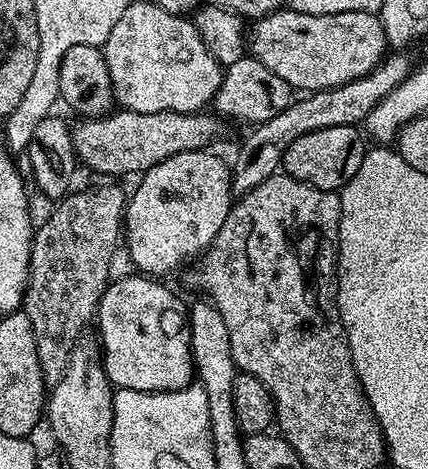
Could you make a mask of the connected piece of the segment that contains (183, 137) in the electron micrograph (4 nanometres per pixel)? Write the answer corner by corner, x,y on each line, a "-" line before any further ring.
177,111
112,112
101,117
88,117
71,129
75,156
80,166
88,165
95,173
104,173
107,179
123,179
126,173
142,175
157,167
165,159
178,153
206,150
219,137
224,122
214,112
178,113

